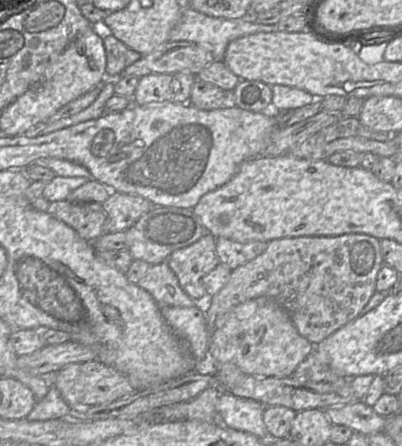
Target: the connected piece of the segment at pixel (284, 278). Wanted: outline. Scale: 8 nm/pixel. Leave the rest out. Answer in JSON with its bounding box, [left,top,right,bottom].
[205,233,384,345]

